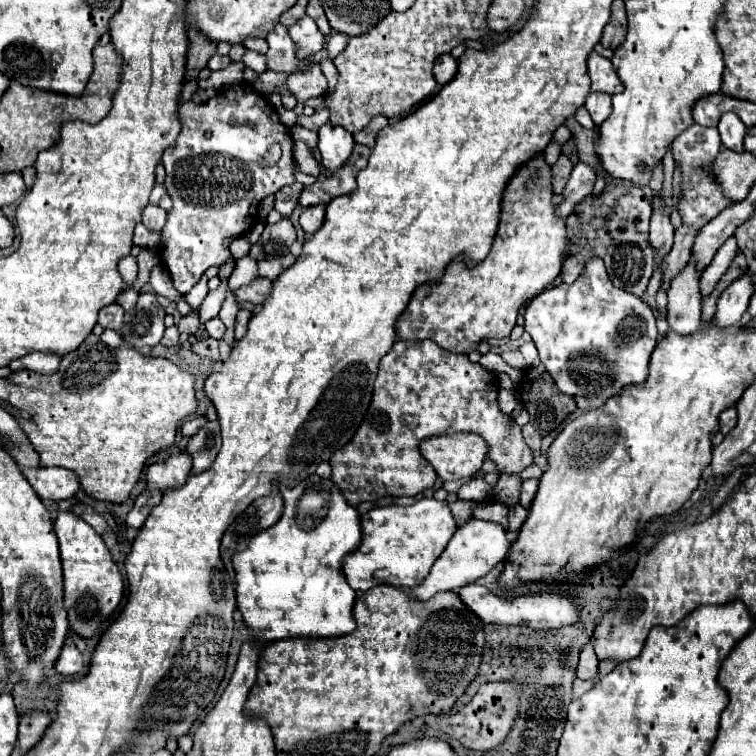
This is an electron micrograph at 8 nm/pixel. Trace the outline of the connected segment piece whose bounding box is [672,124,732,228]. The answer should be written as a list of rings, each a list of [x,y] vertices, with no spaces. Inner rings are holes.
[[[692,124],[690,128],[686,128],[674,142],[672,142],[672,152],[674,152],[674,160],[680,164],[682,174],[684,174],[684,184],[682,184],[682,198],[680,198],[680,214],[682,214],[682,222],[690,224],[694,228],[704,226],[706,222],[710,222],[712,218],[716,218],[716,214],[720,214],[720,210],[724,210],[728,204],[732,204],[728,198],[722,196],[720,188],[712,182],[712,178],[704,172],[704,166],[708,166],[716,154],[720,152],[720,134],[716,128],[706,128],[700,124]]]

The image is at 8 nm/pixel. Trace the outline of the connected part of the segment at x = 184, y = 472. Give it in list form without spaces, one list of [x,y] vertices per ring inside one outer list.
[[[176,450],[162,462],[154,462],[148,466],[146,472],[146,490],[170,490],[178,488],[190,476],[192,460],[188,458],[186,450]]]

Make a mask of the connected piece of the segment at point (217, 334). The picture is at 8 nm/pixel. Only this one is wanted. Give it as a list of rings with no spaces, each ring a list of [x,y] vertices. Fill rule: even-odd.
[[[216,316],[216,318],[212,318],[212,320],[206,322],[206,332],[208,332],[212,338],[220,340],[220,338],[224,336],[224,332],[226,332],[226,326],[224,326],[224,322]]]

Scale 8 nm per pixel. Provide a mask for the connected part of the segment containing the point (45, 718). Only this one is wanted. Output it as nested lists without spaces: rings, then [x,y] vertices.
[[[28,712],[28,716],[20,718],[20,728],[18,728],[18,746],[20,750],[26,754],[28,750],[32,750],[44,736],[44,732],[48,730],[52,718],[46,712]]]

